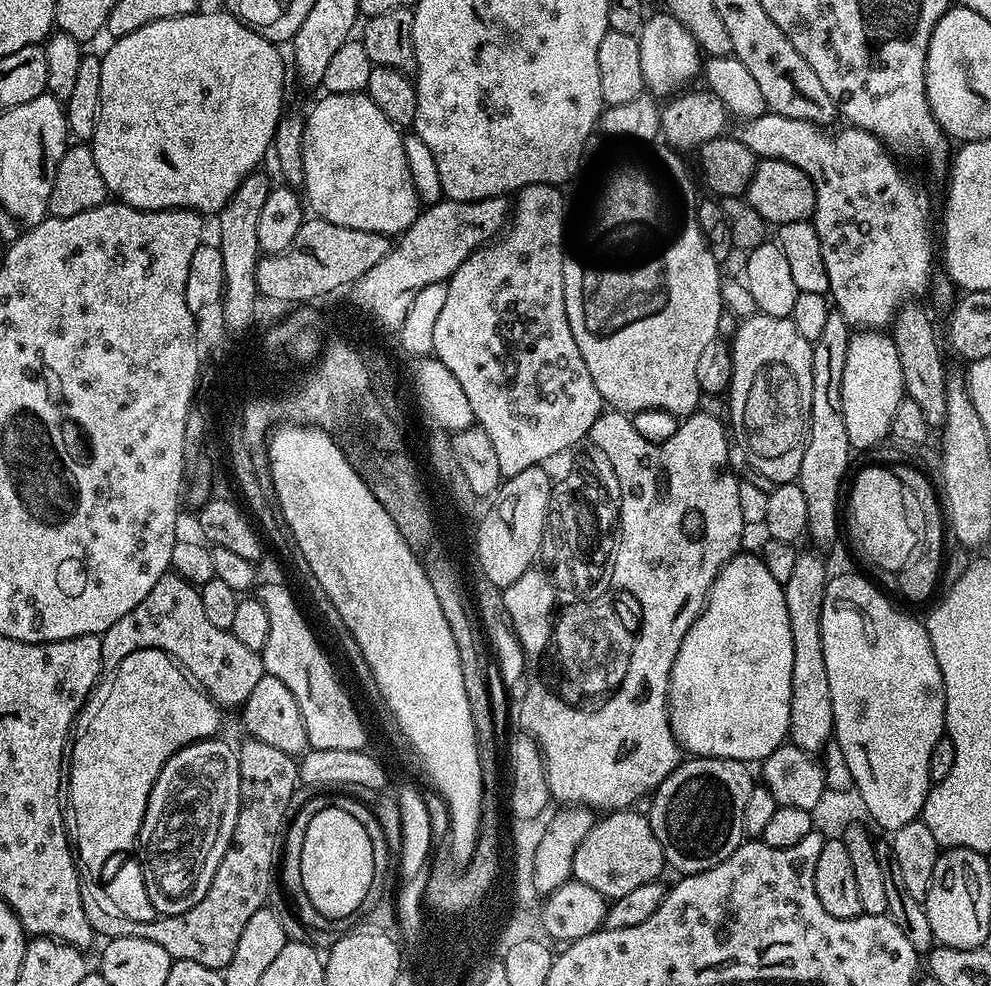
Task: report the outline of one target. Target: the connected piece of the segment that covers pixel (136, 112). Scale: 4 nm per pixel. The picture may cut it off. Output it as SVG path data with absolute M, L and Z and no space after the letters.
M197 10L191 16L179 16L178 18L166 18L158 22L150 22L150 26L142 26L142 30L134 30L134 34L126 34L111 41L112 45L108 48L108 53L103 53L100 65L102 66L102 98L100 99L100 113L98 114L98 122L96 129L90 141L90 147L94 154L94 162L98 162L98 170L102 173L102 178L106 182L109 193L119 203L128 204L132 208L141 208L147 212L157 212L158 210L166 210L167 208L189 208L192 212L199 212L201 214L218 214L226 206L228 199L234 194L234 190L238 190L238 186L250 173L257 171L261 167L260 164L264 160L264 155L269 155L270 149L273 147L273 140L275 138L275 130L279 124L280 117L285 111L284 106L284 60L280 57L281 49L277 45L272 44L266 38L262 38L262 34L258 34L253 28L247 28L237 16L232 15L227 10L221 12L203 12Z

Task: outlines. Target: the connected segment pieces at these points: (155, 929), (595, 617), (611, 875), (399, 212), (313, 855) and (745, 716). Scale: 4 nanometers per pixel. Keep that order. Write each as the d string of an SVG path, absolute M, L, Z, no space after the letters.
M248 738L245 739L245 741L245 744L242 746L239 745L238 748L241 768L241 802L240 809L238 810L238 822L234 826L234 834L232 835L230 846L226 850L226 854L222 858L222 862L218 862L218 870L214 874L214 878L210 882L210 890L206 890L206 894L202 898L202 902L198 902L198 906L190 906L190 910L186 910L182 914L174 914L173 916L157 915L156 919L151 920L150 922L134 922L134 918L126 918L114 910L114 902L110 902L110 894L103 887L88 888L88 886L84 886L80 889L80 893L82 894L82 911L86 914L86 922L90 922L93 933L95 933L97 937L104 936L103 938L111 938L113 936L137 936L138 938L146 938L150 942L158 942L158 946L162 946L162 950L166 950L166 954L170 954L173 961L185 960L186 962L198 962L202 966L217 970L223 970L223 968L225 968L230 962L230 958L234 958L234 950L238 946L238 938L242 934L242 930L246 926L246 922L250 922L250 918L254 914L254 910L265 907L265 905L269 903L268 895L272 892L272 880L274 884L274 881L278 876L278 865L282 860L282 847L286 831L285 809L297 795L296 788L298 789L298 760L293 753L283 752L280 748L270 746L261 740Z
M611 597L561 609L553 623L552 644L569 680L586 694L608 694L628 675L635 637L620 618Z
M613 810L593 823L590 834L574 850L571 879L590 886L590 890L598 890L609 901L622 898L622 894L638 886L646 886L646 882L661 879L660 871L666 868L662 846L654 838L647 815L636 811Z
M364 92L354 94L321 95L321 100L306 112L304 121L304 141L302 159L305 162L305 182L303 191L307 203L317 217L329 220L338 226L350 226L350 230L370 230L389 238L399 237L416 221L422 210L410 170L406 166L404 136L401 129L374 106L374 102Z
M308 828L298 863L308 900L314 902L321 916L329 921L340 920L365 907L374 876L374 859L370 837L363 828Z
M747 550L727 560L724 569L713 582L708 591L708 601L700 616L686 630L686 638L682 638L682 646L678 646L678 658L674 658L672 667L672 682L668 693L668 707L672 722L672 732L676 735L676 743L685 753L693 757L717 756L727 760L742 760L745 762L762 762L780 744L785 743L790 726L790 678L794 674L794 642L790 639L790 614L786 614L786 598L784 586L775 580L766 570L763 559L759 555L751 556Z

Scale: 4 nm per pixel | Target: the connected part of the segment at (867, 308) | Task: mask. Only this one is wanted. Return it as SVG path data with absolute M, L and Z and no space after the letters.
M771 110L763 112L760 116L750 116L743 121L744 124L738 132L738 139L747 149L752 150L760 160L781 160L790 162L790 166L798 166L812 180L812 185L816 191L816 211L811 217L811 222L818 230L818 242L822 242L822 262L826 262L826 278L830 278L831 303L835 311L842 313L848 323L856 330L884 330L896 319L898 309L917 298L924 298L927 292L933 287L932 280L932 232L928 229L928 192L924 188L919 188L902 169L899 168L897 157L889 152L887 146L883 144L877 136L870 134L861 128L843 126L837 132L828 132L827 127L811 124L798 118L786 118L782 114Z

